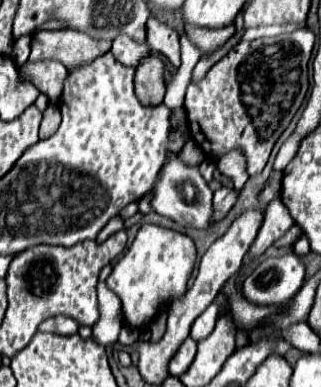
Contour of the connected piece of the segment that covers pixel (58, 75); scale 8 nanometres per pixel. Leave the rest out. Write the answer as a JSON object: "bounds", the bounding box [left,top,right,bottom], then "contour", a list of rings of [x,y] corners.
{"bounds":[19,61,67,105],"contour":[[[35,61],[25,63],[19,69],[21,79],[29,81],[39,89],[39,93],[47,95],[49,104],[57,105],[63,89],[63,81],[67,77],[67,67],[59,61]]]}

